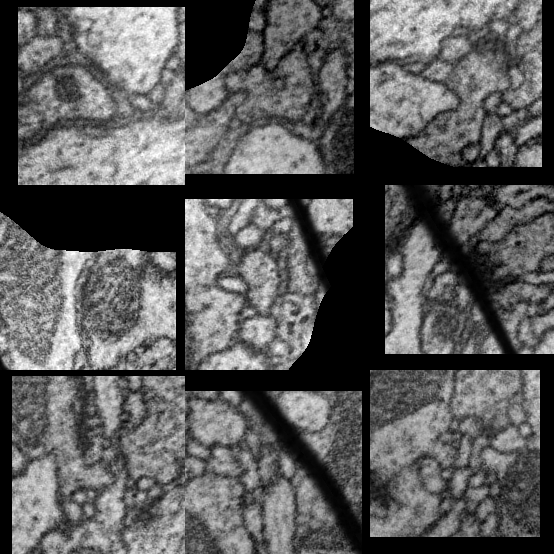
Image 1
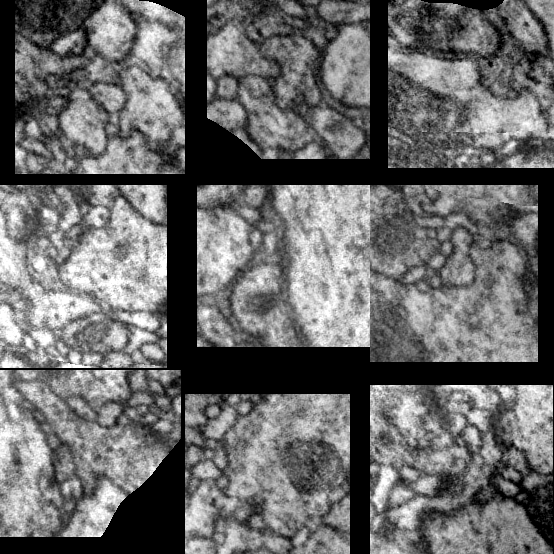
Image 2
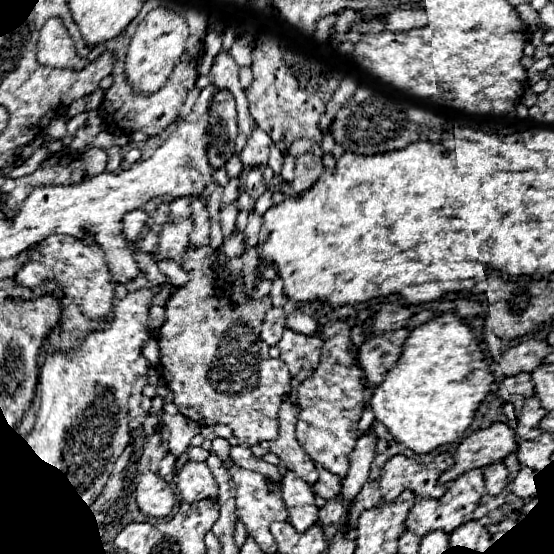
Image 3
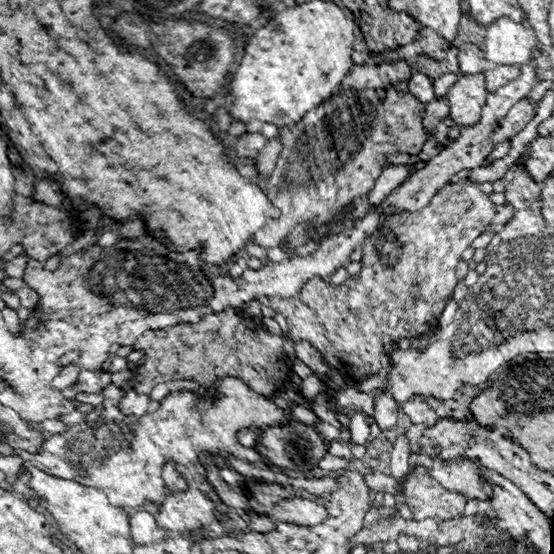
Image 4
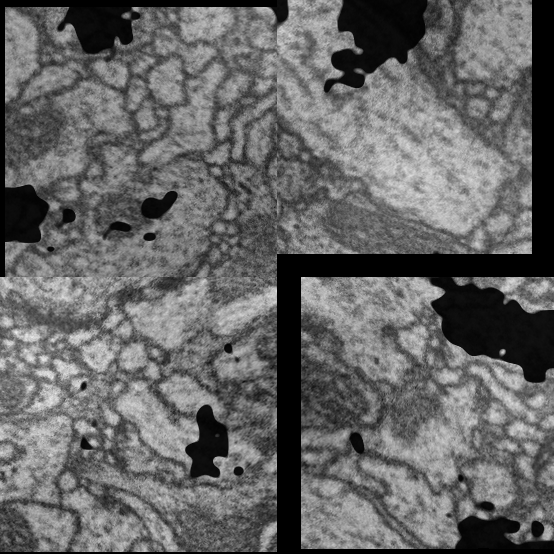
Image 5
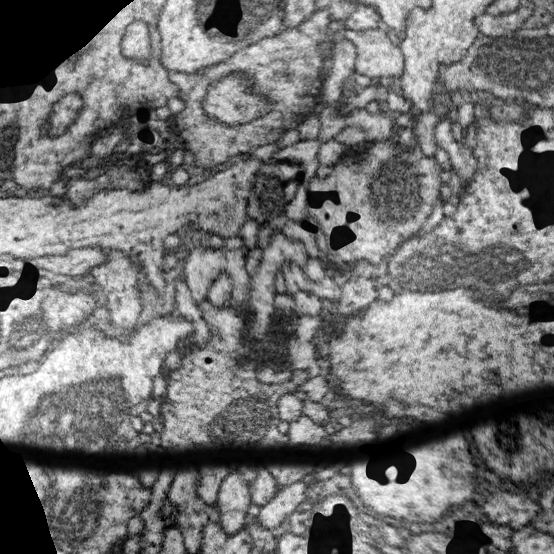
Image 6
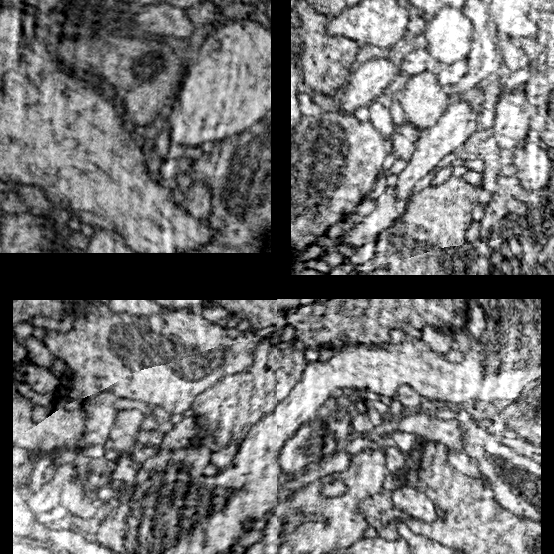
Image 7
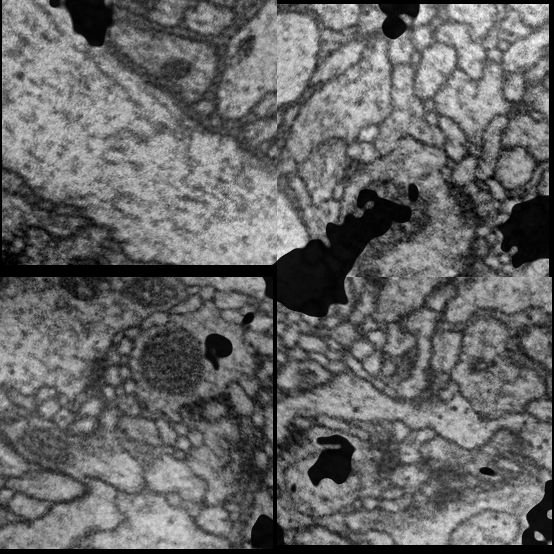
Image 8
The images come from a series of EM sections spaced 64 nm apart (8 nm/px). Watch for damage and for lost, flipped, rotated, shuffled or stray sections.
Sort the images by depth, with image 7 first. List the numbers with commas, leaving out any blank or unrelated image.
7, 1, 4, 5, 2, 6, 3, 8

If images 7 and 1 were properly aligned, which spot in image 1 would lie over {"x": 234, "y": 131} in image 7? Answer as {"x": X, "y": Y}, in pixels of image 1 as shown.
{"x": 173, "y": 38}

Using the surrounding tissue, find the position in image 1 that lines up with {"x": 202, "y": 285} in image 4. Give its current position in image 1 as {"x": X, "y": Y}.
{"x": 91, "y": 553}

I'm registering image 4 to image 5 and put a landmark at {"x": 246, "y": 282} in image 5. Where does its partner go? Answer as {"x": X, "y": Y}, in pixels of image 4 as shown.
{"x": 493, "y": 325}

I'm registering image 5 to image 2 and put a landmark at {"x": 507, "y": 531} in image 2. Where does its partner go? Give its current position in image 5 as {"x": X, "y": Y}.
{"x": 454, "y": 211}

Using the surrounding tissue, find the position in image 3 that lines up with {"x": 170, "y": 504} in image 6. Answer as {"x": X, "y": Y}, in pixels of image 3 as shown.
{"x": 237, "y": 512}

